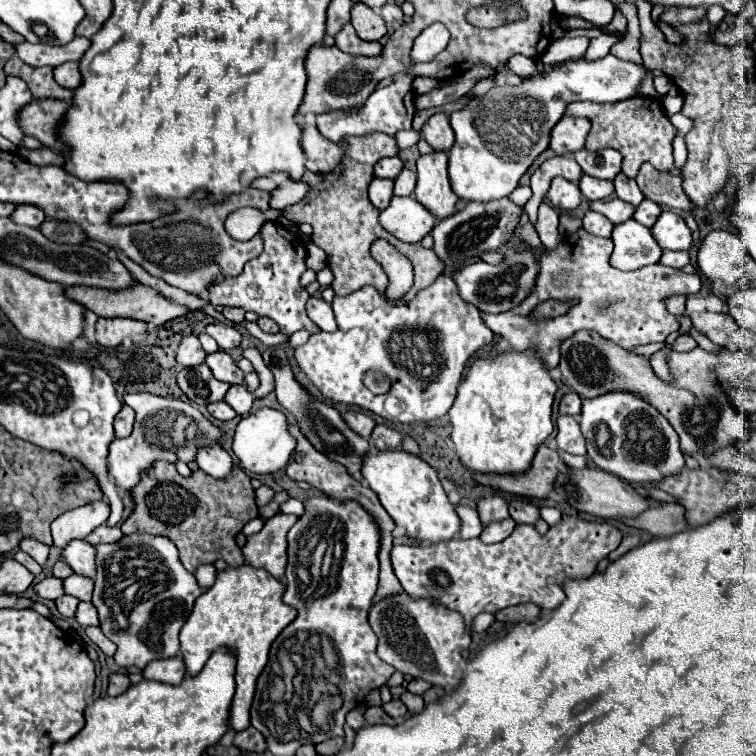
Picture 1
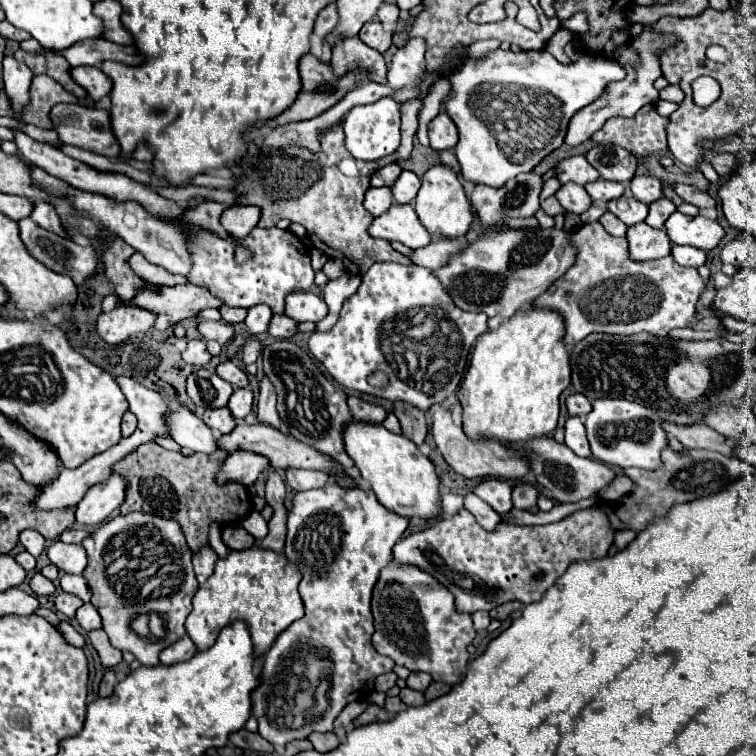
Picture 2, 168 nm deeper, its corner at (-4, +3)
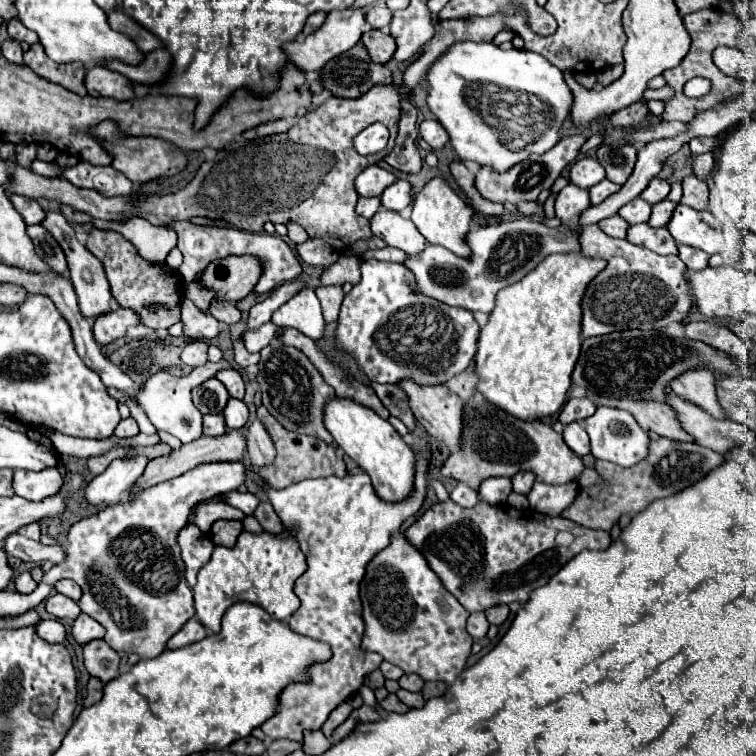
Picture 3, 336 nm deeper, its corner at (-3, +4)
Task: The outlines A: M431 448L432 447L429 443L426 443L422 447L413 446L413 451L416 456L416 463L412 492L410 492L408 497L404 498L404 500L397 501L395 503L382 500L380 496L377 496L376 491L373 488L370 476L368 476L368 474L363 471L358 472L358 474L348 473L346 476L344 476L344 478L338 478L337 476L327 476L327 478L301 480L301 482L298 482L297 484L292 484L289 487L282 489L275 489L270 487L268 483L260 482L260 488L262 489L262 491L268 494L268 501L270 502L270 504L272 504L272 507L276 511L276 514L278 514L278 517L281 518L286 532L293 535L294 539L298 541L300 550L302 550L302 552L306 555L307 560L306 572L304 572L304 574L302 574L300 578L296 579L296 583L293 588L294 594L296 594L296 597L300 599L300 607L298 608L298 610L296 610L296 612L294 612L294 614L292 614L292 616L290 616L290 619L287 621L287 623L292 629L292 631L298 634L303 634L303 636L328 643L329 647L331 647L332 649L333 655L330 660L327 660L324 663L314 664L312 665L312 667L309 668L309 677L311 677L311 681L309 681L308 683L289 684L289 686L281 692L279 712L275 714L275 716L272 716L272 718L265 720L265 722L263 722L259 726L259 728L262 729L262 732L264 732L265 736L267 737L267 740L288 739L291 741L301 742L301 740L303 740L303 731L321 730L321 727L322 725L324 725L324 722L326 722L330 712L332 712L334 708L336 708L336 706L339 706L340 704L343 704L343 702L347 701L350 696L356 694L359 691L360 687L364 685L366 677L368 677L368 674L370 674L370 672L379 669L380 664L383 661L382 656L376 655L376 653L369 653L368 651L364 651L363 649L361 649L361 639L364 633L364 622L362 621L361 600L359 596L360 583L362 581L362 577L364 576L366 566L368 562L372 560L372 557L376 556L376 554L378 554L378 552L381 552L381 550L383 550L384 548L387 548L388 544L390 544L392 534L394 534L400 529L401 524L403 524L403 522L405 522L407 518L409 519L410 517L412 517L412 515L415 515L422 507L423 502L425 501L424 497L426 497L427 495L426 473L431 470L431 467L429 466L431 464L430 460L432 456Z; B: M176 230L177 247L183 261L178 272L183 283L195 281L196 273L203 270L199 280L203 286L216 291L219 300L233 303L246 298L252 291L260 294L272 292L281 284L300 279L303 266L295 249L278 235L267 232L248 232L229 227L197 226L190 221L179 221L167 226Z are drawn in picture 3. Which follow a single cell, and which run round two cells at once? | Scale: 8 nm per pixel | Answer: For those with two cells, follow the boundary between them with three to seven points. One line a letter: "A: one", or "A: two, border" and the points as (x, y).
A: one
B: two, border (204, 270), (214, 259), (230, 254), (252, 254), (260, 262), (262, 269), (253, 291)

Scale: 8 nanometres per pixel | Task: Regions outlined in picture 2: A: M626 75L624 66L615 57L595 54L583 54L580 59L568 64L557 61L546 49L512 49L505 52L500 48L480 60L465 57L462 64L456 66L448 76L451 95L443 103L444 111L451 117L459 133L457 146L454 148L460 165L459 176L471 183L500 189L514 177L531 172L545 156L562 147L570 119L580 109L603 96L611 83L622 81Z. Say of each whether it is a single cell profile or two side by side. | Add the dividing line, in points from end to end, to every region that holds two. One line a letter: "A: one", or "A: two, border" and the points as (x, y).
A: one

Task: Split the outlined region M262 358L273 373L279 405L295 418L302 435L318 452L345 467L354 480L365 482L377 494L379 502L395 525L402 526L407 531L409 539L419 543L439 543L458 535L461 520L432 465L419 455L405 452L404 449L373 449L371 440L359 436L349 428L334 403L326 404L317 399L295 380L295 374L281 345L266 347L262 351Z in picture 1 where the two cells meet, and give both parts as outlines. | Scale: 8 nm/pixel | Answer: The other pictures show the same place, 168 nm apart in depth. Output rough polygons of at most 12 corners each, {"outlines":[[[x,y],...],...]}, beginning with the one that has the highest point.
{"outlines":[[[281,345],[262,351],[277,401],[318,452],[364,482],[371,440],[305,390]],[[370,448],[361,474],[419,543],[458,535],[436,469],[404,449]]]}

